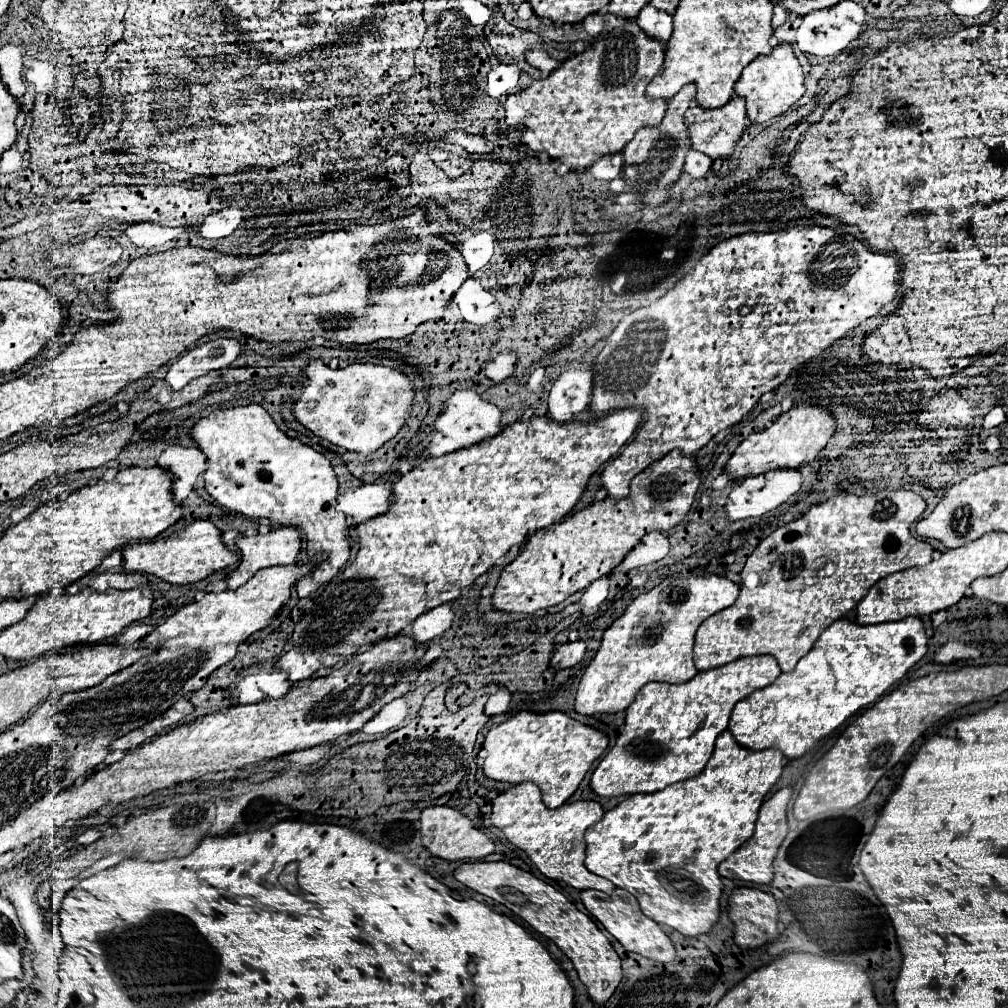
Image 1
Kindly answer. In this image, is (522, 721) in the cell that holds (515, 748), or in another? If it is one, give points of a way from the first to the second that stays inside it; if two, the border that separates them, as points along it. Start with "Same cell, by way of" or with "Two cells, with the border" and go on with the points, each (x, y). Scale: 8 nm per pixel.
Same cell, by way of (522, 746)

